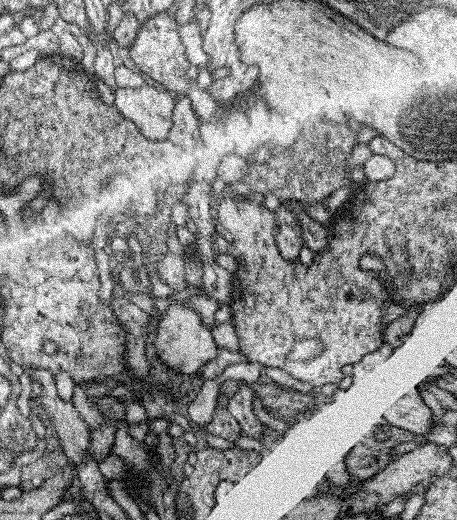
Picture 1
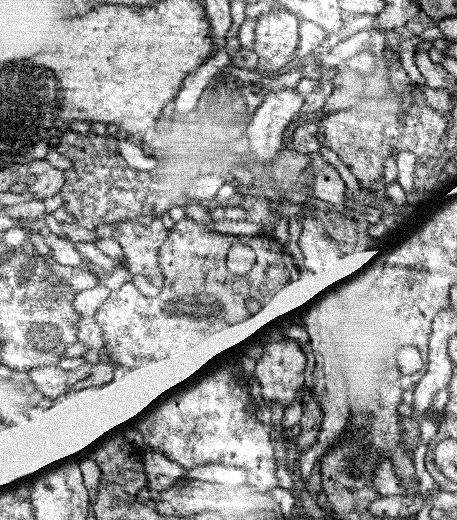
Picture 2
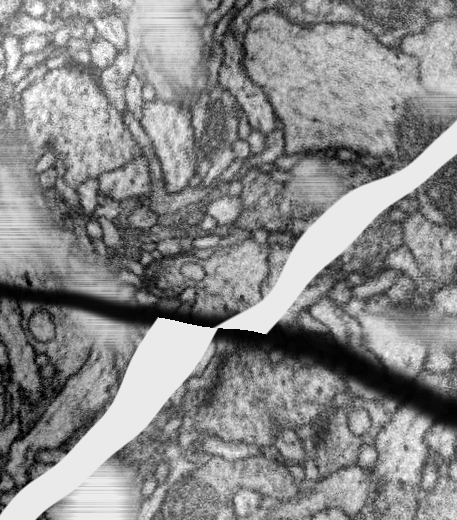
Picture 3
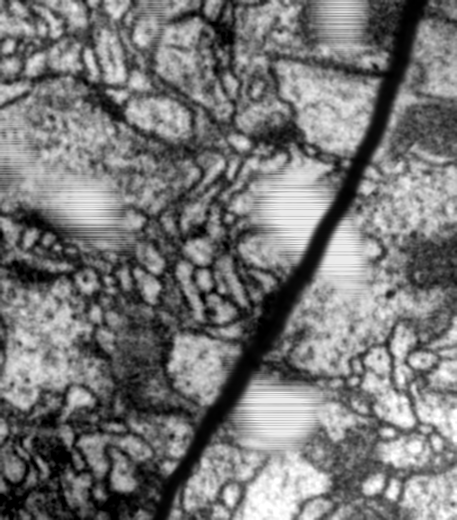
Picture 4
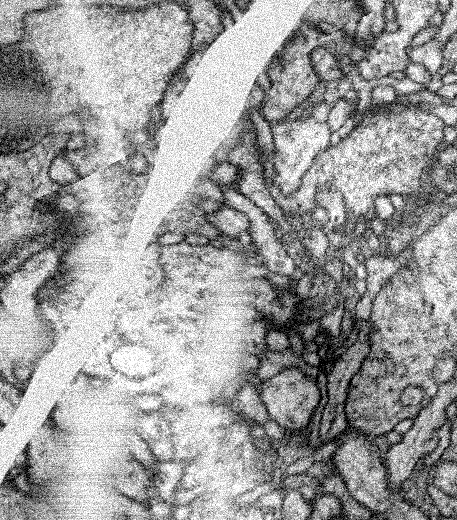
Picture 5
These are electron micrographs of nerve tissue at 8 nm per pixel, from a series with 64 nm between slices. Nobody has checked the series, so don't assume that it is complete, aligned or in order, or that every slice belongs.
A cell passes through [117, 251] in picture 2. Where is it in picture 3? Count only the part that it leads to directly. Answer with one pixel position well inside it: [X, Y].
[340, 294]

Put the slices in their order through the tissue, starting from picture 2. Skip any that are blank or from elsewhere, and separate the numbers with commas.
2, 3, 5, 1, 4

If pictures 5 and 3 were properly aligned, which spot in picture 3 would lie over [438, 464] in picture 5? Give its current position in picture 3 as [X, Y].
[3, 398]

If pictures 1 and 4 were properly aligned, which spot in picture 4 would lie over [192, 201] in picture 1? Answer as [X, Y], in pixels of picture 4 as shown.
[204, 242]

